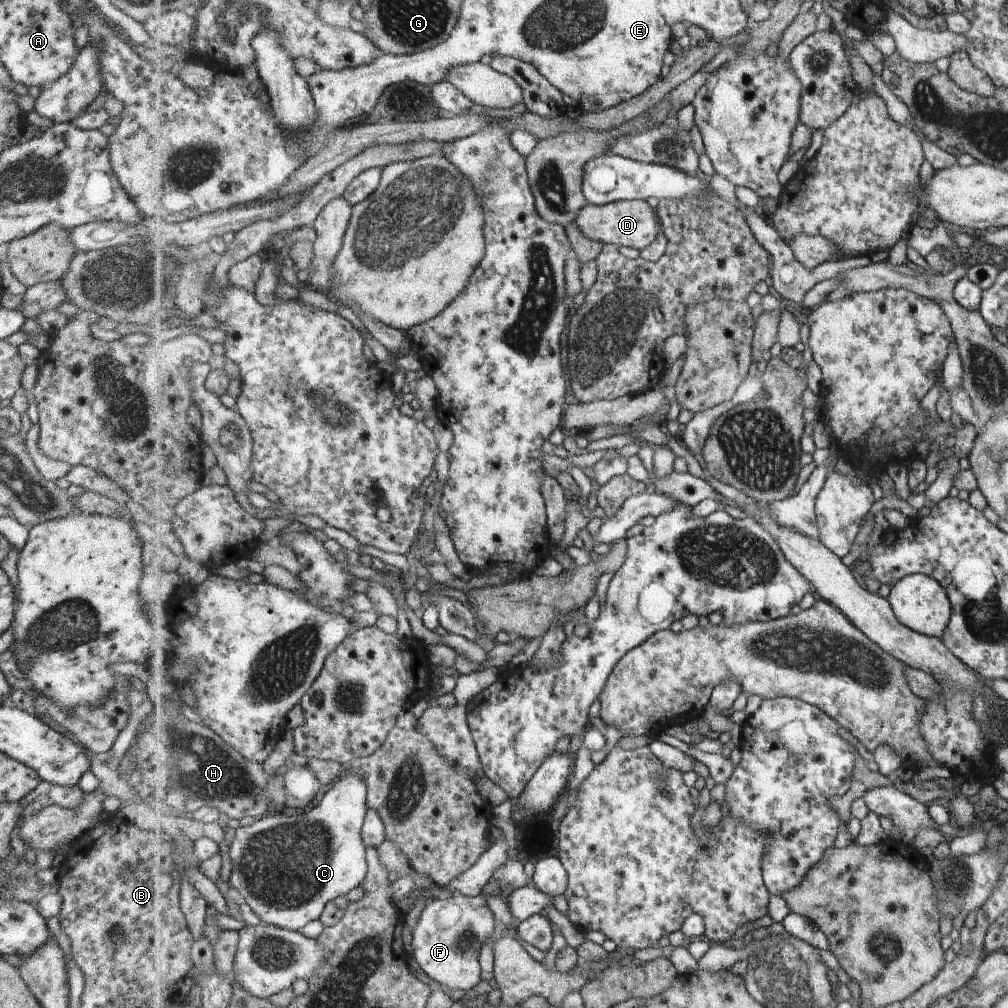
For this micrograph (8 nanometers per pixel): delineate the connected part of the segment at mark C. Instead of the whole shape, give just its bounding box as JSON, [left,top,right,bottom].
[228,773,368,931]

